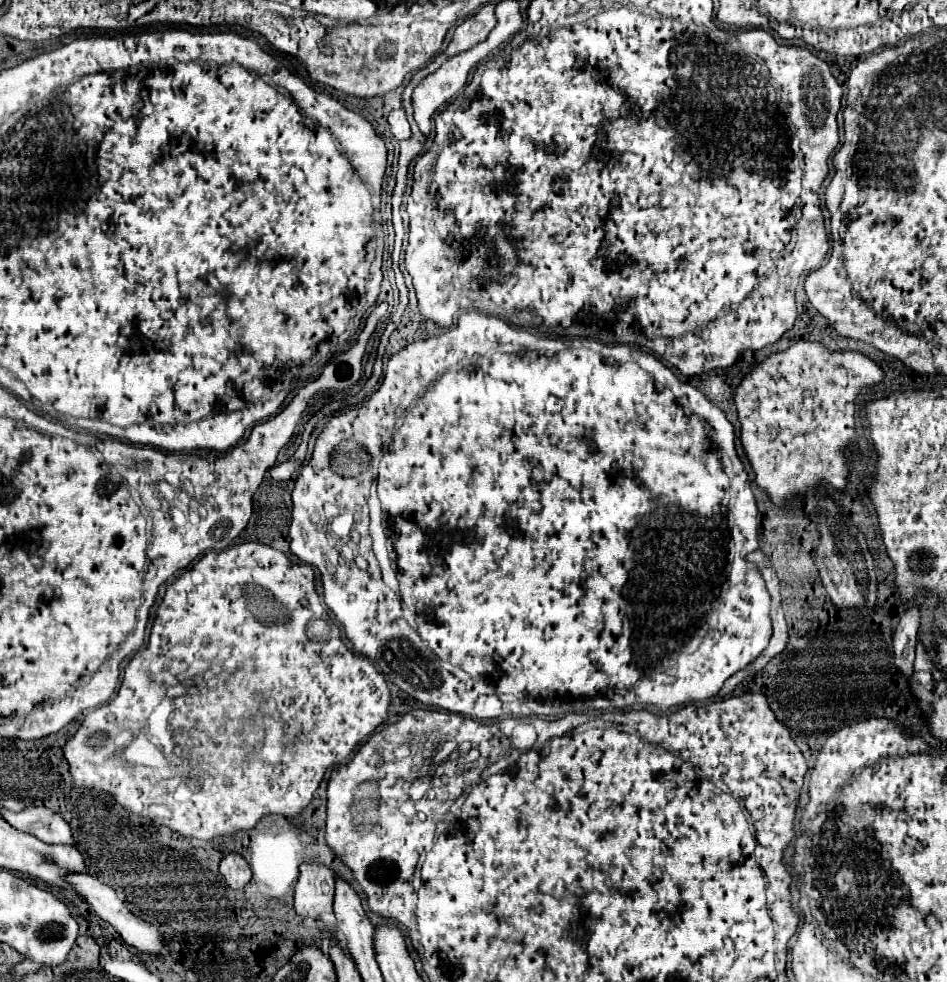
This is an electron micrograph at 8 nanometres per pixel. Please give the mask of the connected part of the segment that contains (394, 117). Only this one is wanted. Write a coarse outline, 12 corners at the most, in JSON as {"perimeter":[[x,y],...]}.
{"perimeter":[[403,109],[387,117],[397,141],[409,139],[411,129]]}

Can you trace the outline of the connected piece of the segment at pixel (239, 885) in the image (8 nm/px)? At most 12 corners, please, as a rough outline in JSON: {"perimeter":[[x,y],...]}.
{"perimeter":[[237,853],[221,859],[219,873],[239,891],[251,881],[247,861]]}

